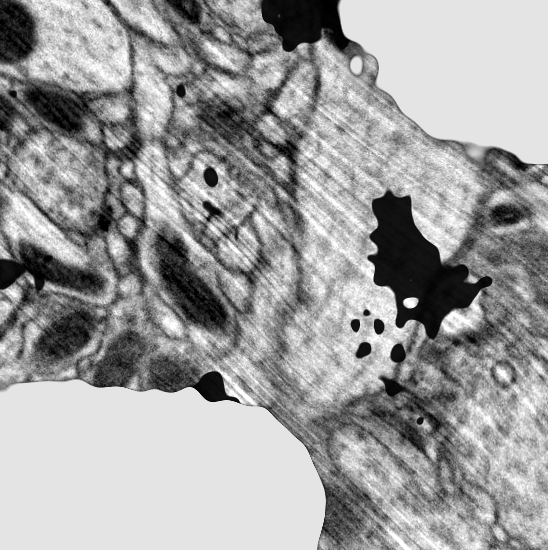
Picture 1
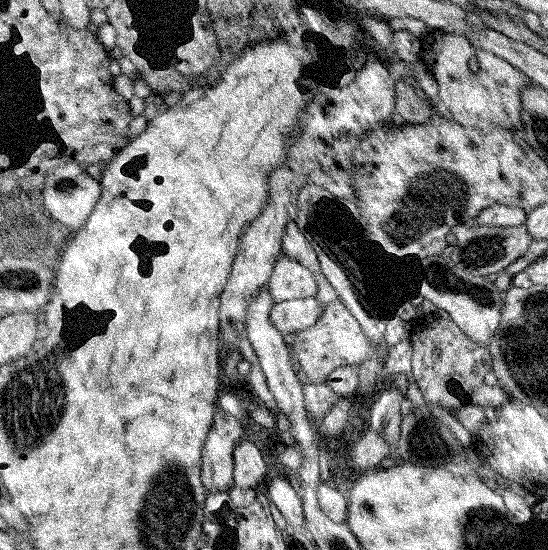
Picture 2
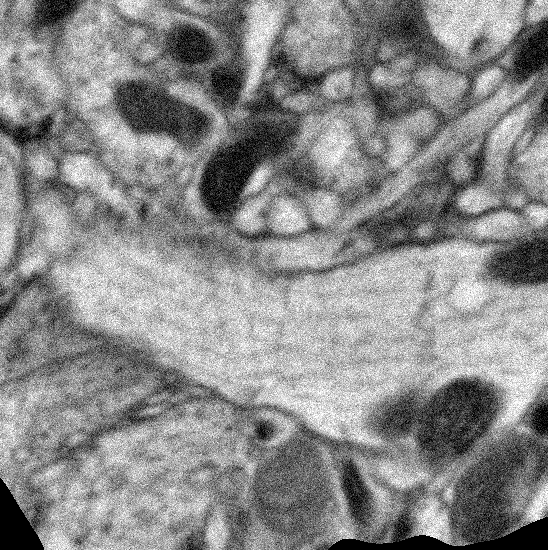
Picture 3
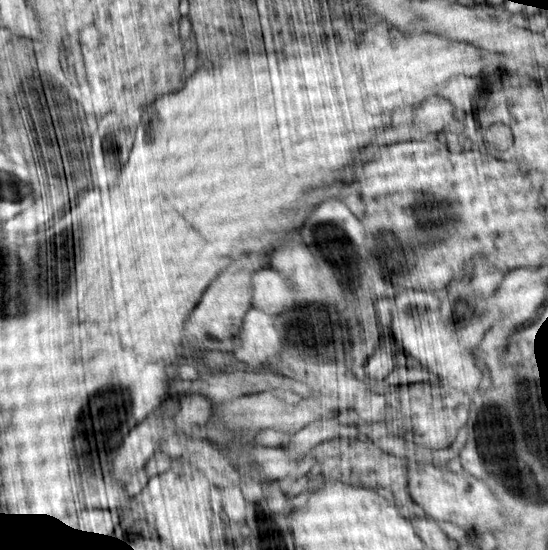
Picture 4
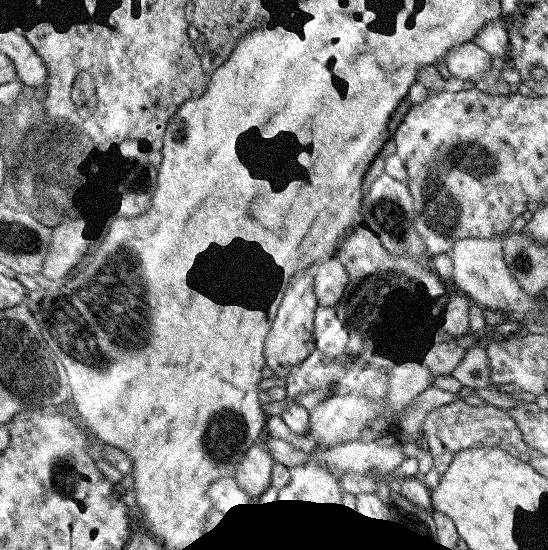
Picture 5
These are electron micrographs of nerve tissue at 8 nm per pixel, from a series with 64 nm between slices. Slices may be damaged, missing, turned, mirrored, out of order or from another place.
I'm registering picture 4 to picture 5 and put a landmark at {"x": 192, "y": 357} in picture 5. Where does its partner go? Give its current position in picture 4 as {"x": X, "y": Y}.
{"x": 99, "y": 319}

